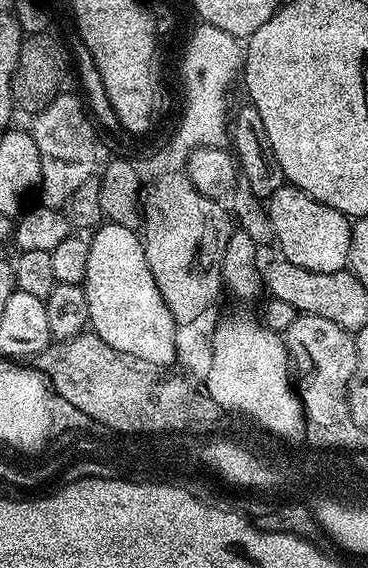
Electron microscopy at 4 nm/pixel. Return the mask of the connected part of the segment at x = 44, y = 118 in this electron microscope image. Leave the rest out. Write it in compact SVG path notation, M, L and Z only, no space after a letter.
M58 94L44 110L34 115L32 131L33 141L35 146L39 146L41 155L39 204L60 210L64 209L73 199L75 190L79 190L79 186L88 184L94 179L99 168L99 163L97 164L98 129L82 97L65 95Z

